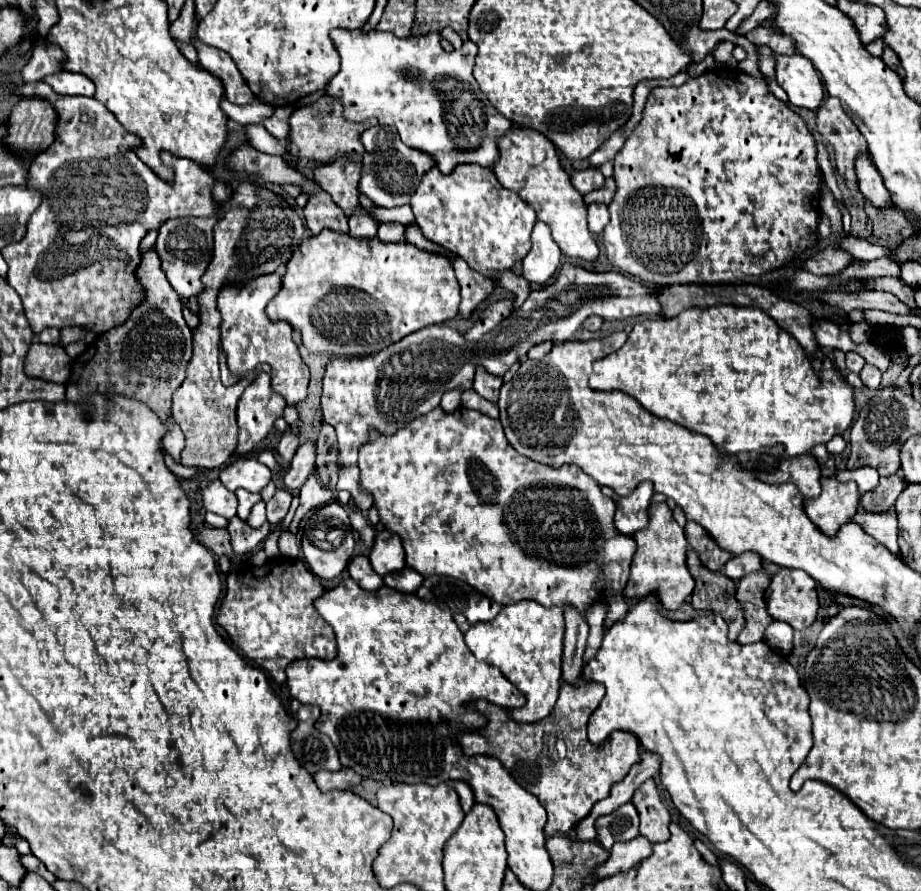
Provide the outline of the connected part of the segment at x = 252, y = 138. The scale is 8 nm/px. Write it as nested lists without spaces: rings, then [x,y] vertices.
[[[256,124],[246,126],[246,138],[248,138],[248,142],[252,142],[254,148],[258,148],[262,152],[268,152],[268,154],[282,156],[286,162],[292,162],[292,166],[296,166],[298,160],[286,156],[286,144],[280,142],[280,140],[276,140],[276,138],[272,138],[262,124],[258,124],[258,126]]]

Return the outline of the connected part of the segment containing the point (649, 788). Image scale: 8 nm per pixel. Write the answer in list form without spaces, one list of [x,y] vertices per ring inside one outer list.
[[[646,780],[632,796],[632,804],[638,808],[640,814],[640,834],[654,842],[666,842],[670,838],[668,824],[670,812],[662,804],[654,780]]]

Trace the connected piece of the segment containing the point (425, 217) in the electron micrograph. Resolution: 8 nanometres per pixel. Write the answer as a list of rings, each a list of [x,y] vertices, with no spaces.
[[[460,164],[450,174],[442,174],[434,166],[420,180],[420,186],[412,194],[410,204],[416,216],[416,224],[420,226],[424,236],[448,248],[462,260],[466,260],[470,268],[478,270],[482,276],[494,278],[498,270],[512,268],[530,252],[530,232],[536,222],[536,214],[528,204],[524,204],[524,200],[516,192],[510,192],[504,186],[500,186],[496,174],[490,168],[476,166],[476,164]]]

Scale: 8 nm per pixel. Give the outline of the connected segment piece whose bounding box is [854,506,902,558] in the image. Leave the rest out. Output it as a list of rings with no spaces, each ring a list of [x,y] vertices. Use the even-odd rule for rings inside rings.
[[[858,506],[858,512],[854,518],[856,518],[856,524],[860,524],[868,534],[872,534],[872,530],[874,530],[874,538],[880,544],[884,544],[890,552],[894,552],[898,558],[902,558],[898,544],[896,544],[898,522],[896,522],[894,508],[890,508],[888,512],[880,512],[880,514],[870,514],[862,506]]]

